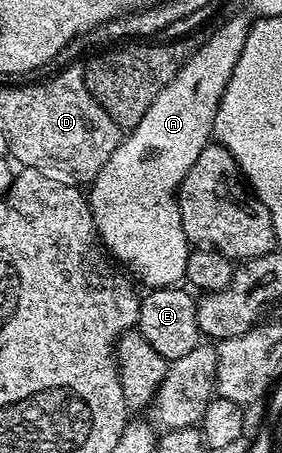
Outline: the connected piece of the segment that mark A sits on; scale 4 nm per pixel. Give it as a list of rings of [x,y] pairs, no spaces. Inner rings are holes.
[[[233,16],[226,24],[219,25],[206,40],[202,39],[179,74],[175,74],[175,78],[171,78],[171,82],[159,90],[155,103],[149,108],[149,116],[141,122],[141,128],[136,128],[135,134],[107,158],[106,164],[88,185],[89,209],[100,243],[107,249],[108,255],[122,269],[127,270],[130,277],[138,281],[141,279],[146,289],[172,288],[185,279],[191,245],[181,226],[180,208],[177,205],[178,188],[192,164],[199,158],[201,149],[210,143],[213,119],[223,98],[223,90],[233,73],[234,64],[243,50],[249,25],[248,19]]]

